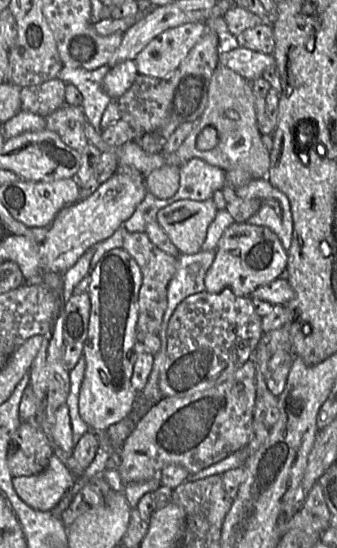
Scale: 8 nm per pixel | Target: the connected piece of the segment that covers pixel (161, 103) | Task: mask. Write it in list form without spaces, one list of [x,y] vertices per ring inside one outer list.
[[[206,27],[201,39],[174,72],[162,79],[138,74],[132,85],[116,100],[121,115],[120,119],[129,123],[134,132],[133,140],[145,152],[160,153],[169,136],[180,124],[188,121],[195,122],[200,117],[207,105],[209,82],[218,65],[221,50],[219,35]]]

